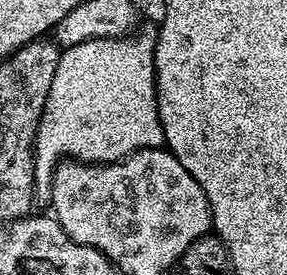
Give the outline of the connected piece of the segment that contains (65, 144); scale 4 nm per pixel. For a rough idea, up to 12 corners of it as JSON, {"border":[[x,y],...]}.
{"border":[[152,28],[62,52],[33,142],[62,158],[165,145]]}

